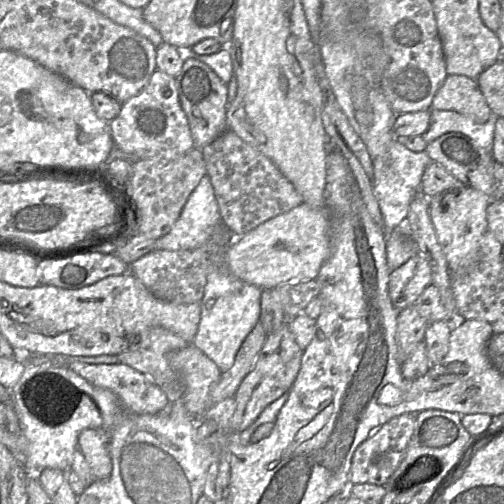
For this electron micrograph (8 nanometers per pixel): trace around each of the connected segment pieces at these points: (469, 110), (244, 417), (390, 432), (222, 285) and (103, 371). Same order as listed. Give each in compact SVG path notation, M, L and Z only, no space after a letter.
M448 75L432 100L432 109L451 110L485 123L491 109L475 79L464 75Z
M286 322L275 332L268 335L252 370L239 385L234 399L236 410L231 420L231 430L239 434L249 427L262 411L291 389L301 367L303 350L297 345Z
M402 414L377 428L355 450L350 469L351 484L369 483L385 485L405 456L406 448L414 431L416 415Z
M221 251L216 258L216 272L211 269L211 275L207 275L207 284L201 299L201 319L197 333L191 344L200 349L221 370L228 371L236 358L236 355L249 333L254 329L260 317L262 289L246 283L233 276L224 266L219 267L221 258L224 260L225 251Z
M74 361L67 366L94 386L112 391L122 406L130 412L154 415L163 411L170 403L166 394L153 380L128 365L88 364Z

